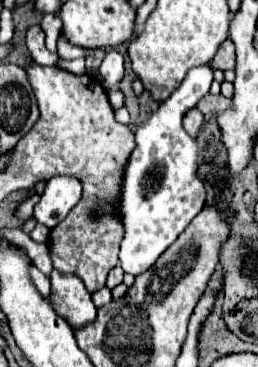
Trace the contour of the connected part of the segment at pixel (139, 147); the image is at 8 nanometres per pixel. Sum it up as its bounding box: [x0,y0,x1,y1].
[116,65,210,275]

